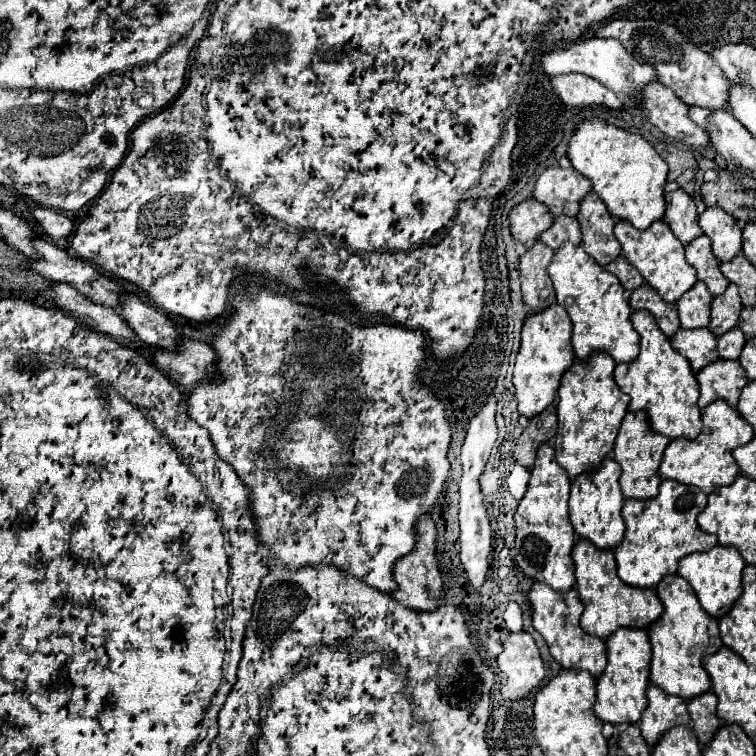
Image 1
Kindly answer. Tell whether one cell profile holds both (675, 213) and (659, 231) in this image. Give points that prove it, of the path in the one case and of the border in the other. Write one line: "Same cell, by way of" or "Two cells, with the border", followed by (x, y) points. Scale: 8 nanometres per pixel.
Two cells, with the border (663, 219), (670, 226), (676, 238), (685, 245)

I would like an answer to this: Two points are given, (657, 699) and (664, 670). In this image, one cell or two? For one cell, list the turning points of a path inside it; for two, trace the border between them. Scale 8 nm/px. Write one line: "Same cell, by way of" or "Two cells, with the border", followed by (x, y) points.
Two cells, with the border (649, 683), (658, 686), (658, 688), (661, 688), (668, 694), (673, 694), (686, 700)

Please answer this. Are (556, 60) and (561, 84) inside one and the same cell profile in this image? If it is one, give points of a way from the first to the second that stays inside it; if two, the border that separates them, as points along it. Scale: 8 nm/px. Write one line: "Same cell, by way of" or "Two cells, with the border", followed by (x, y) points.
Two cells, with the border (549, 77), (571, 73), (585, 74), (595, 78), (624, 99)

